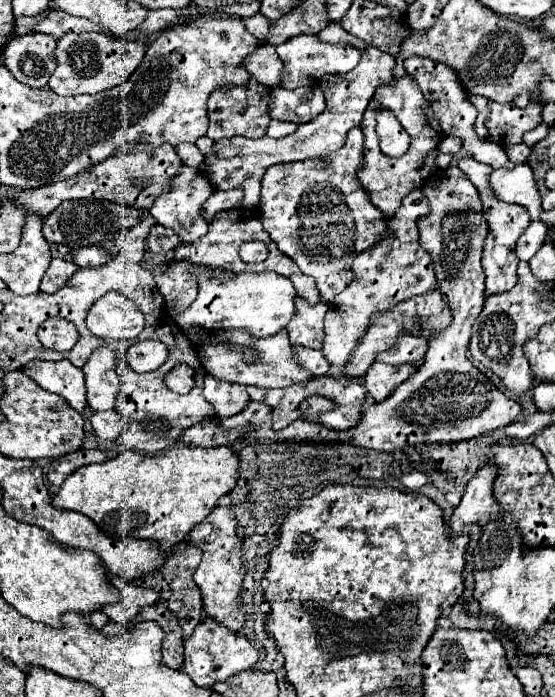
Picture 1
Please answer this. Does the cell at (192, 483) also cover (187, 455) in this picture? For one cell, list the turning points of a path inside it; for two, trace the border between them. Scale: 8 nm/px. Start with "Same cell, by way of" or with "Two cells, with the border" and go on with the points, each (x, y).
Same cell, by way of (187, 479)

